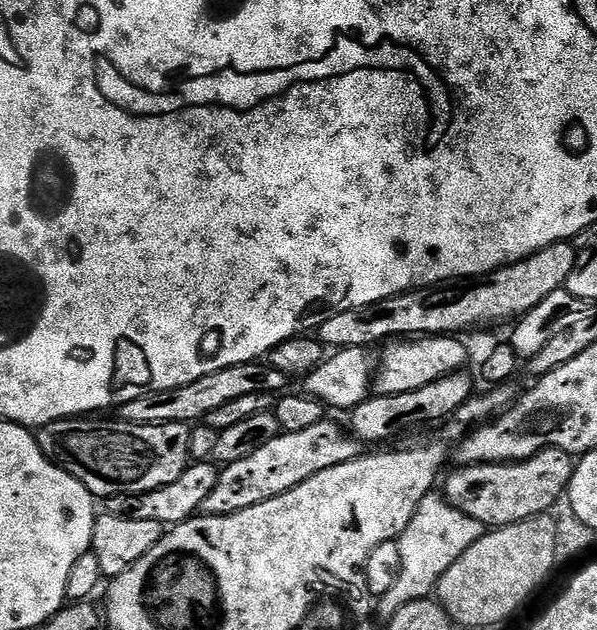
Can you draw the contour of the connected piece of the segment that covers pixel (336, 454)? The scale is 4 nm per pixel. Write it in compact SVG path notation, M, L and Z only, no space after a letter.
M323 419L316 423L316 427L307 427L305 431L281 432L272 443L248 455L248 459L239 459L237 463L225 466L218 474L216 487L212 487L208 499L204 499L201 512L208 517L239 513L248 507L256 507L256 503L284 495L284 491L312 479L312 475L320 471L328 471L328 467L340 467L340 463L348 463L360 456L358 438L330 420Z

